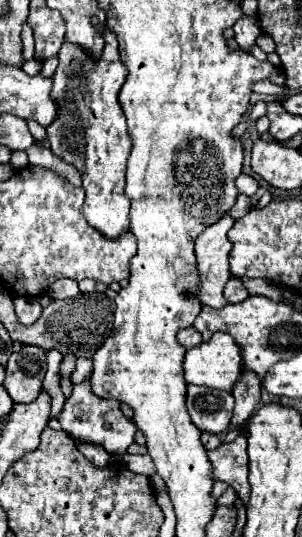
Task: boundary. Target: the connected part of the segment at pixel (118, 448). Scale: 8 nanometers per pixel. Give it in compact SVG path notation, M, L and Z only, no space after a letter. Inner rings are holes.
M90 380L76 384L72 396L66 400L62 414L58 416L62 428L74 438L74 440L88 440L94 444L104 446L106 452L110 454L124 454L126 448L134 442L134 434L136 434L136 426L132 420L128 420L122 412L120 412L120 402L118 400L102 400L98 396L92 394L90 390Z

